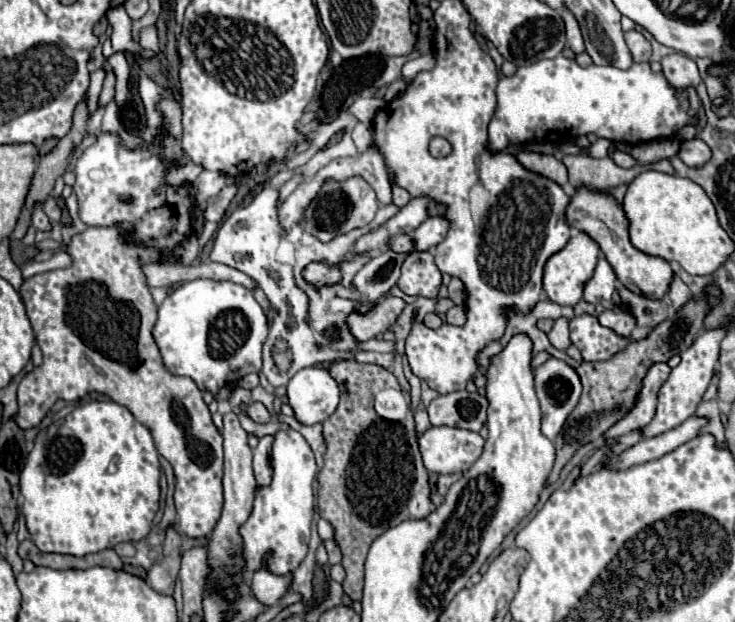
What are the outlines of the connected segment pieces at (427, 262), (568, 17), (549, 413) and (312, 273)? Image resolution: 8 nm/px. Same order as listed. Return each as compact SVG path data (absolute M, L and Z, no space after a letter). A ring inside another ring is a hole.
M411 252L403 264L397 284L405 294L435 298L441 286L441 272L429 252Z
M563 8L563 10L561 10L561 18L563 18L563 22L565 22L565 32L567 32L569 48L571 48L575 54L583 52L583 50L585 50L585 48L583 48L583 38L581 38L581 30L579 30L579 24L577 24L575 16L571 14L569 8Z
M551 358L535 370L535 392L543 414L541 432L549 440L555 440L579 400L579 376L563 360Z
M309 264L303 270L303 276L311 284L323 284L323 282L337 282L341 278L341 272L337 266L329 268L325 264Z

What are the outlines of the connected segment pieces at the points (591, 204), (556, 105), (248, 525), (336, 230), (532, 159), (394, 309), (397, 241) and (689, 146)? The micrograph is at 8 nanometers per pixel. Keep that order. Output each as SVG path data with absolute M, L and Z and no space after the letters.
M579 188L575 196L571 198L571 204L567 206L567 224L585 232L599 244L601 252L605 254L607 262L611 264L611 268L615 270L623 286L627 286L629 290L635 290L635 294L643 294L655 300L661 300L667 294L673 282L673 270L669 262L663 258L643 254L641 250L635 250L631 246L629 234L627 234L627 218L623 214L623 208L609 194Z
M557 56L553 60L539 60L531 66L521 66L515 76L503 76L497 84L497 110L489 124L491 150L503 150L507 142L525 142L533 138L547 138L551 142L567 142L583 134L597 134L611 142L641 144L655 138L669 138L673 132L689 122L687 94L677 94L667 86L661 72L653 74L649 64L633 64L629 70L615 66L587 66L581 68L575 60Z
M279 430L271 448L273 480L267 488L259 488L255 494L253 510L247 522L239 528L243 538L245 570L257 572L261 568L275 576L293 574L303 562L309 544L311 520L313 520L313 478L317 472L315 458L305 438L295 430Z
M351 176L345 182L327 182L323 186L323 190L317 194L315 202L311 202L311 206L307 208L303 228L309 234L317 236L321 242L329 242L331 238L345 234L353 228L367 226L375 218L377 208L379 208L377 196L375 196L375 192L371 190L371 186L367 184L365 178Z
M521 150L521 152L517 154L517 158L519 158L519 162L521 162L523 166L527 166L529 170L547 176L547 178L559 182L561 186L567 184L567 168L565 168L563 162L559 162L555 156Z
M387 296L383 302L379 302L379 306L375 306L375 310L371 310L365 316L349 314L347 322L349 322L349 328L355 334L355 338L359 342L365 342L369 338L377 338L379 334L385 334L387 330L391 330L391 326L397 322L397 318L405 310L405 306L407 304L403 298Z
M409 234L391 238L389 246L391 246L391 248L393 248L395 252L405 252L405 250L413 250L413 242L411 242L411 236L409 236Z
M693 138L693 140L681 142L677 158L683 160L687 166L703 166L703 162L707 162L707 158L711 158L711 150L703 140Z

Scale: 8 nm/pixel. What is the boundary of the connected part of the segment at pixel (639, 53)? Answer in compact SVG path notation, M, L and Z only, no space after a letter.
M637 30L625 32L625 42L633 54L635 62L647 62L651 56L651 44L645 40L645 36Z

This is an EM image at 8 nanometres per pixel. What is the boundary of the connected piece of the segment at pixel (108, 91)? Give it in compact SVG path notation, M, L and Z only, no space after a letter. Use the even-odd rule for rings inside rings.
M107 70L105 82L103 82L103 92L99 96L99 106L105 106L107 102L111 102L113 96L115 96L115 72Z

